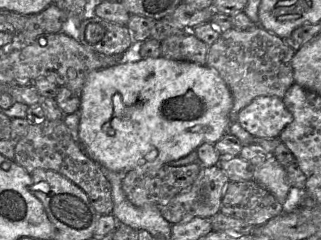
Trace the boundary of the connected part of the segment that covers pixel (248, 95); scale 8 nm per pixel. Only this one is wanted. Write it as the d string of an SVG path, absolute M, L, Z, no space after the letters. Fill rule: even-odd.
M259 24L239 30L231 28L208 46L206 66L217 71L232 95L229 122L237 121L239 111L259 96L276 96L283 99L287 90L295 83L292 59L295 51L285 40L267 31Z

